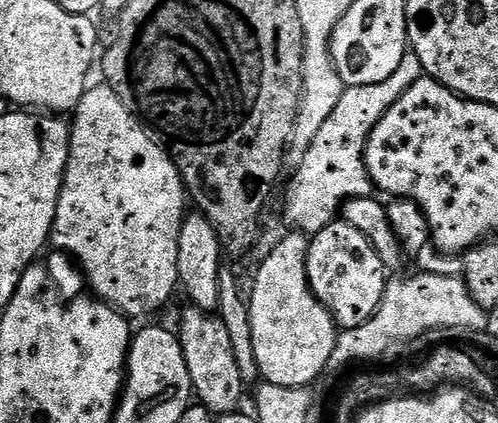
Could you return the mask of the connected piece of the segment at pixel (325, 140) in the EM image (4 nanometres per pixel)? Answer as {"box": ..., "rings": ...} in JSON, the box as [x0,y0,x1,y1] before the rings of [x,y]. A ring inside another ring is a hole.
{"box":[285,53,423,237],"rings":[[[406,53],[403,61],[399,61],[399,69],[387,77],[387,81],[379,81],[379,85],[359,85],[346,87],[343,97],[339,97],[339,105],[335,105],[331,117],[327,117],[323,129],[319,129],[319,137],[309,147],[303,161],[292,172],[293,180],[285,191],[285,219],[290,228],[312,237],[338,218],[339,212],[347,199],[370,197],[375,188],[367,173],[365,164],[365,146],[369,140],[371,129],[379,125],[383,113],[415,85],[423,77],[419,57]]]}

